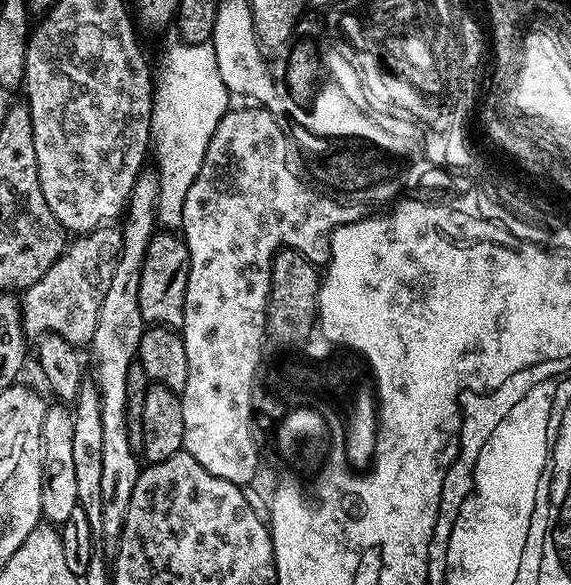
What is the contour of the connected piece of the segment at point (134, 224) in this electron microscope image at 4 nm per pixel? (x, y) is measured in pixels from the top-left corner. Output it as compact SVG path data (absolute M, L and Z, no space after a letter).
M145 169L140 172L140 176L134 181L134 189L128 195L128 206L122 216L124 227L122 226L122 249L118 265L114 269L110 289L106 289L106 301L102 301L97 327L90 342L92 359L96 362L94 382L102 397L102 546L108 553L115 552L120 544L120 534L126 525L126 513L130 509L130 497L134 497L134 485L138 485L138 477L142 470L141 460L130 445L126 425L126 373L130 365L137 362L140 338L146 330L146 322L138 305L138 285L142 281L146 249L152 236L158 231L158 174L151 170Z

